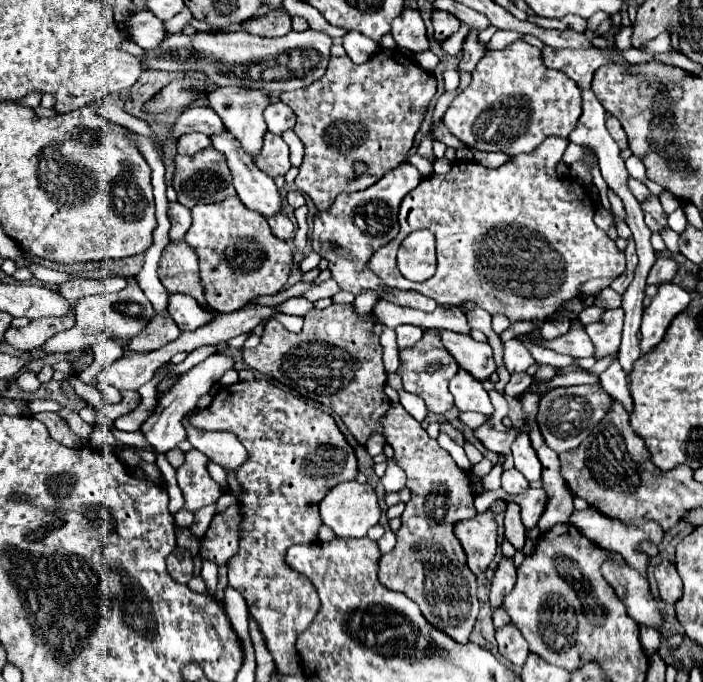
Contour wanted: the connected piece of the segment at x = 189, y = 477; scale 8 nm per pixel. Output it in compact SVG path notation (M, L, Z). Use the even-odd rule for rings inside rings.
M196 449L186 451L186 463L176 471L178 487L184 495L184 509L196 513L198 509L212 505L220 497L220 485L206 471L208 457Z

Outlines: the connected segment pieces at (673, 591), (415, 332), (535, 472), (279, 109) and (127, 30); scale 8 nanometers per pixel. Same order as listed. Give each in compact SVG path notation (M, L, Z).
M662 561L654 569L654 577L658 581L658 589L660 589L662 601L674 605L682 597L682 581L678 577L676 567L670 561Z
M398 325L396 333L398 333L400 347L412 347L418 339L422 339L424 331L420 327L414 327L414 325Z
M520 431L512 443L512 455L514 455L514 467L528 479L528 481L540 481L542 465L536 457L536 451L532 449L530 437L526 431Z
M270 103L266 109L264 109L264 119L266 119L266 125L268 125L268 131L274 131L276 135L282 135L286 129L292 129L294 127L294 111L284 105L284 103Z
M134 11L120 23L120 31L124 31L126 39L140 45L142 49L154 49L162 39L166 39L166 29L162 21L150 11Z

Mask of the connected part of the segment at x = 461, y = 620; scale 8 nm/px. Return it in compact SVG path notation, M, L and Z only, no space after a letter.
M392 403L390 415L384 419L384 435L388 445L394 449L394 461L404 469L406 473L406 487L410 489L412 497L406 503L406 509L400 517L402 527L396 533L396 547L380 557L380 569L378 579L384 587L392 591L400 591L406 597L410 597L422 611L424 619L440 629L442 633L450 635L456 643L468 643L468 637L472 633L476 615L478 615L478 597L476 597L476 575L466 565L466 553L458 545L458 539L454 539L454 523L462 519L470 519L476 515L474 509L474 495L470 493L470 481L468 475L456 467L454 459L448 451L444 451L436 439L430 439L428 433L422 429L418 421L414 421L406 409L400 403Z

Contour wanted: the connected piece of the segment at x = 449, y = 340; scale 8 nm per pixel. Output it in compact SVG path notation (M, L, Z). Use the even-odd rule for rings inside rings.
M440 331L444 347L454 355L458 365L478 381L490 379L496 371L492 357L492 347L488 343L478 343L470 335L460 335L452 331Z

